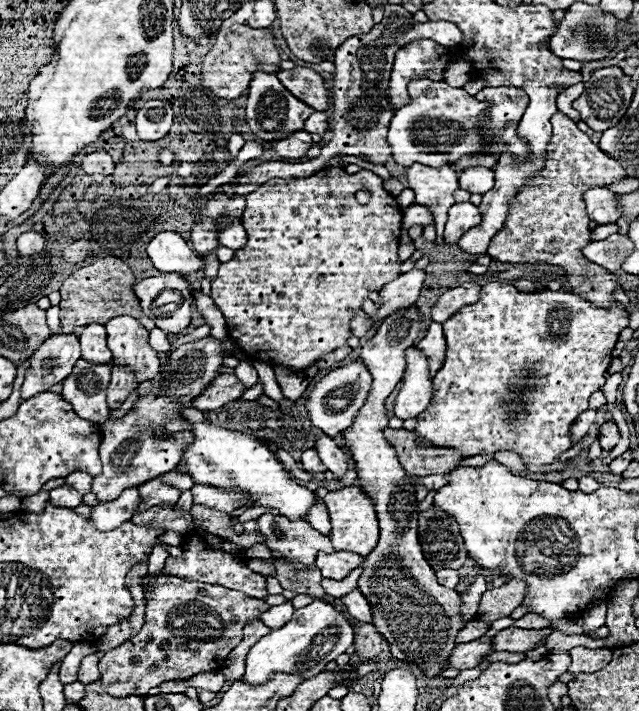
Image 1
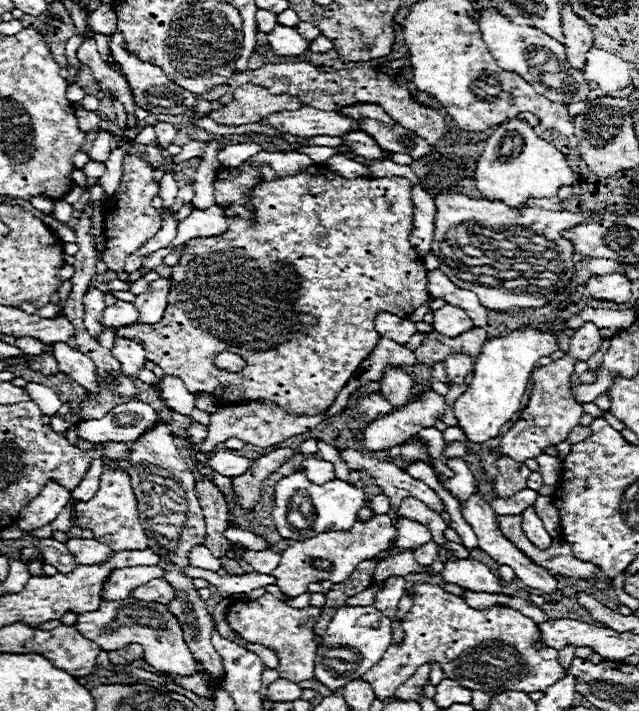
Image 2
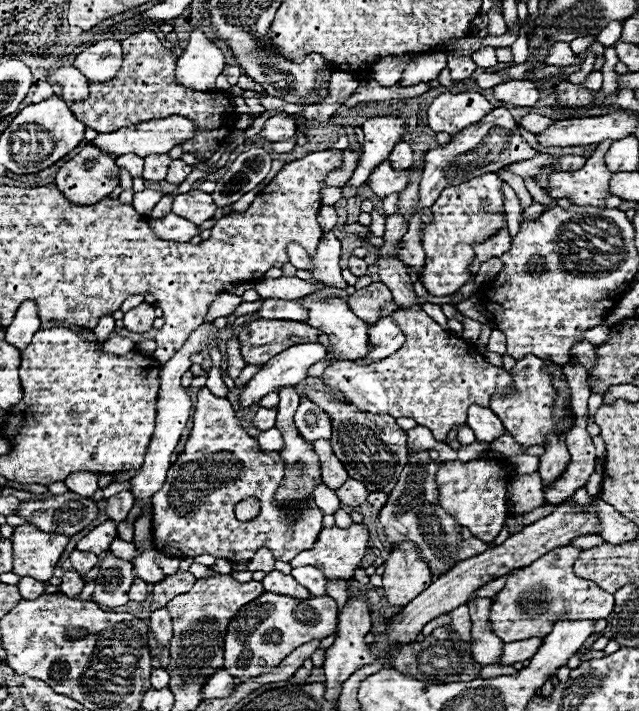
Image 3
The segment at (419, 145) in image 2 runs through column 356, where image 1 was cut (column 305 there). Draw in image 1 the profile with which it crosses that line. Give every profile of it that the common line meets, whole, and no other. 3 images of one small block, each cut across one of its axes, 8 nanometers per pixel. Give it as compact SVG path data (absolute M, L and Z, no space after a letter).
M266 72L254 74L254 80L248 88L246 122L250 126L250 132L256 138L272 142L272 140L282 140L294 132L300 132L300 130L304 130L306 116L310 116L312 112L314 112L314 108L310 108L308 104L302 104L302 100L290 96L290 92L286 92L286 88L282 88L276 74L266 74Z

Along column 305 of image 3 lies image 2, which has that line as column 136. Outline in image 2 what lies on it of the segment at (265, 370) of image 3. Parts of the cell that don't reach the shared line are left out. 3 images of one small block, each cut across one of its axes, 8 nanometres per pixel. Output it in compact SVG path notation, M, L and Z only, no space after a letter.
M116 336L116 346L112 348L112 356L120 360L124 376L132 380L138 378L138 372L146 364L146 350L140 344L136 344L134 340L124 340L120 336Z

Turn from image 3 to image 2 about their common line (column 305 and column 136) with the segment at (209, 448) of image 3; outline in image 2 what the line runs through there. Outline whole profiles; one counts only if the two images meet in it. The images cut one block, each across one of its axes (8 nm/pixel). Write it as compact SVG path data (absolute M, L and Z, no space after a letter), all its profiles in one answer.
M104 466L102 482L96 494L88 502L74 502L72 504L72 516L74 516L74 526L78 528L88 528L94 532L94 538L98 542L108 544L114 552L122 550L142 550L146 546L146 534L142 530L138 510L136 510L136 498L130 488L130 476L126 468L110 468Z

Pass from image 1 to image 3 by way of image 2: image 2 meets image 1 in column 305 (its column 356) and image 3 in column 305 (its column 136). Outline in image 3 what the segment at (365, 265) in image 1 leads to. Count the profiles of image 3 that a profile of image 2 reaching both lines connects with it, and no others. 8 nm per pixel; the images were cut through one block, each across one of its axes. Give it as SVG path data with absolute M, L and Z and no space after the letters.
M254 320L238 334L240 342L240 354L246 360L246 364L266 364L270 356L276 356L278 352L252 352L252 346L266 346L266 344L282 344L284 348L290 348L294 344L304 342L318 342L318 328L310 328L304 322L292 322L292 320Z

